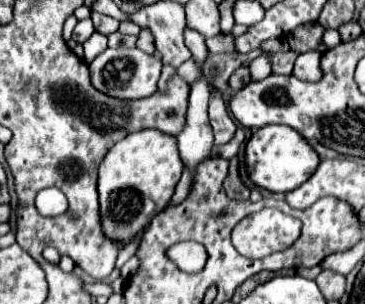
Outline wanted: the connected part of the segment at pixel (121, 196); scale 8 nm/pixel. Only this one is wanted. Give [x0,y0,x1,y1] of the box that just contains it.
[98,128,182,246]

